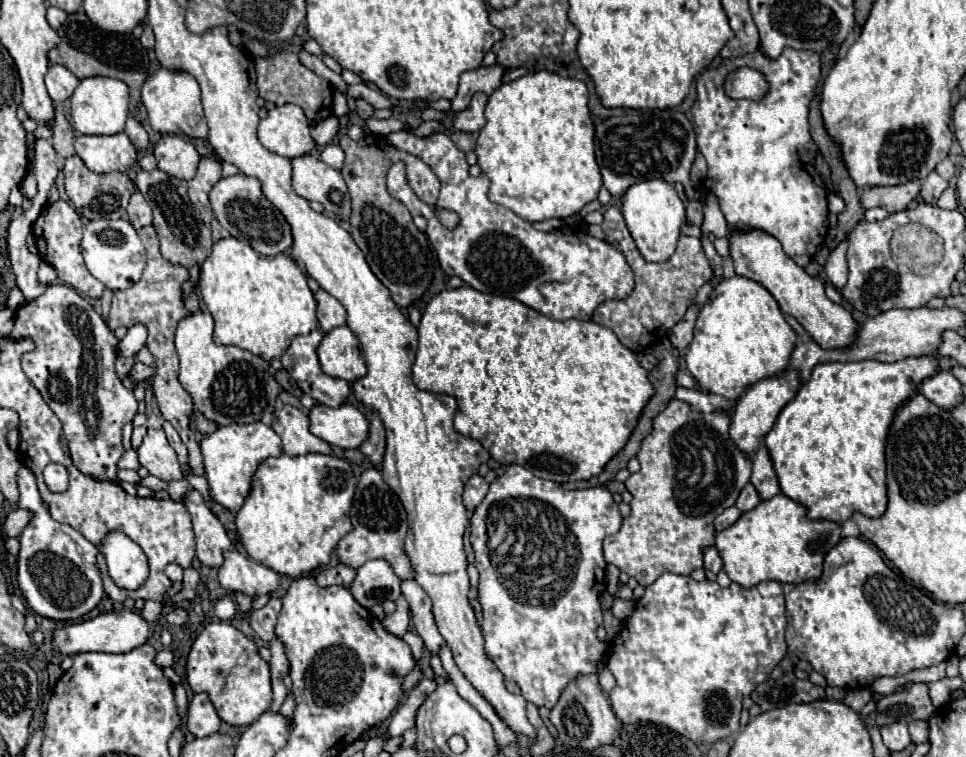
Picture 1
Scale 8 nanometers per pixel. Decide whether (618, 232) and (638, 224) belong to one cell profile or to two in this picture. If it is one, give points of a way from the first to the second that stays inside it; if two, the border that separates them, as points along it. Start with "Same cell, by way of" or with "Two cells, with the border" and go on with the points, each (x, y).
Two cells, with the border (619, 204), (632, 239), (636, 242), (638, 251), (650, 263), (664, 263), (664, 261), (668, 261), (676, 252), (679, 238), (682, 235)

